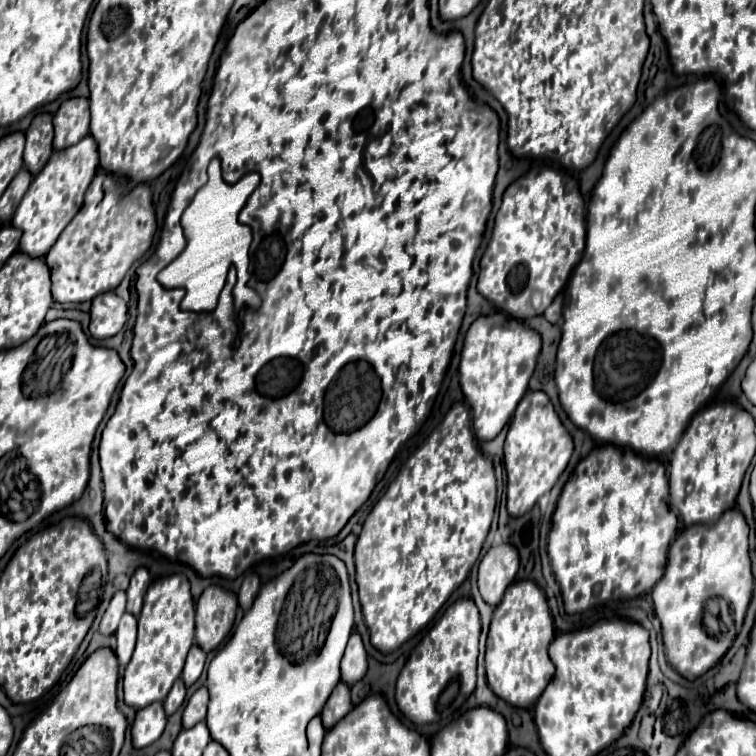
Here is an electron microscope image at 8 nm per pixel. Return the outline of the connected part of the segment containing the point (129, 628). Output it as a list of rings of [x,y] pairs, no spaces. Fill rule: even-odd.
[[[124,613],[120,619],[120,625],[116,629],[116,639],[118,639],[118,647],[116,647],[116,657],[120,661],[120,665],[128,665],[134,645],[136,645],[136,617],[132,613]]]

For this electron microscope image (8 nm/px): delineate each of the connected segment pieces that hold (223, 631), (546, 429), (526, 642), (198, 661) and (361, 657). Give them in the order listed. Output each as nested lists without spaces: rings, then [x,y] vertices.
[[[206,587],[196,603],[196,643],[208,653],[230,633],[236,619],[236,595],[222,587]]]
[[[528,391],[514,411],[504,443],[504,467],[508,475],[506,495],[508,513],[512,517],[520,517],[530,511],[534,503],[554,487],[570,461],[572,449],[572,437],[560,423],[548,395],[544,391]]]
[[[534,581],[512,583],[494,609],[486,641],[486,677],[490,689],[514,707],[532,707],[554,675],[548,645],[554,639],[554,623],[544,593]]]
[[[192,645],[188,651],[188,657],[186,657],[184,671],[182,671],[182,679],[184,679],[186,687],[190,687],[202,675],[204,663],[206,663],[206,653],[198,645]]]
[[[352,633],[348,639],[348,647],[346,653],[342,657],[342,681],[354,685],[356,681],[360,681],[368,669],[368,661],[366,661],[366,651],[362,645],[362,637],[358,633]]]

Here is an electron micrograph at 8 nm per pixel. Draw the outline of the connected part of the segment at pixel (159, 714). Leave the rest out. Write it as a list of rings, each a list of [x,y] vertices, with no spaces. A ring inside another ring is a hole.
[[[152,703],[144,709],[138,709],[134,725],[132,725],[132,743],[136,749],[148,747],[154,743],[166,725],[166,715],[162,709],[162,703]]]

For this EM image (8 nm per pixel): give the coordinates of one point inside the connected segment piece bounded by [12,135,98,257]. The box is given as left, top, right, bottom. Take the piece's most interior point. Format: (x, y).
(55, 195)

